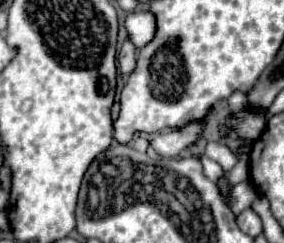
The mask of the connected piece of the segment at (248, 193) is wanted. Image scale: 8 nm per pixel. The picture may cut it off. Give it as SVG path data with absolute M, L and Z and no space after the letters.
M221 176L217 180L217 186L219 186L221 194L225 196L225 200L227 200L227 204L233 210L235 216L239 216L243 210L251 208L251 202L257 196L251 180L245 180L245 182L239 182L239 184L229 184L227 176Z

